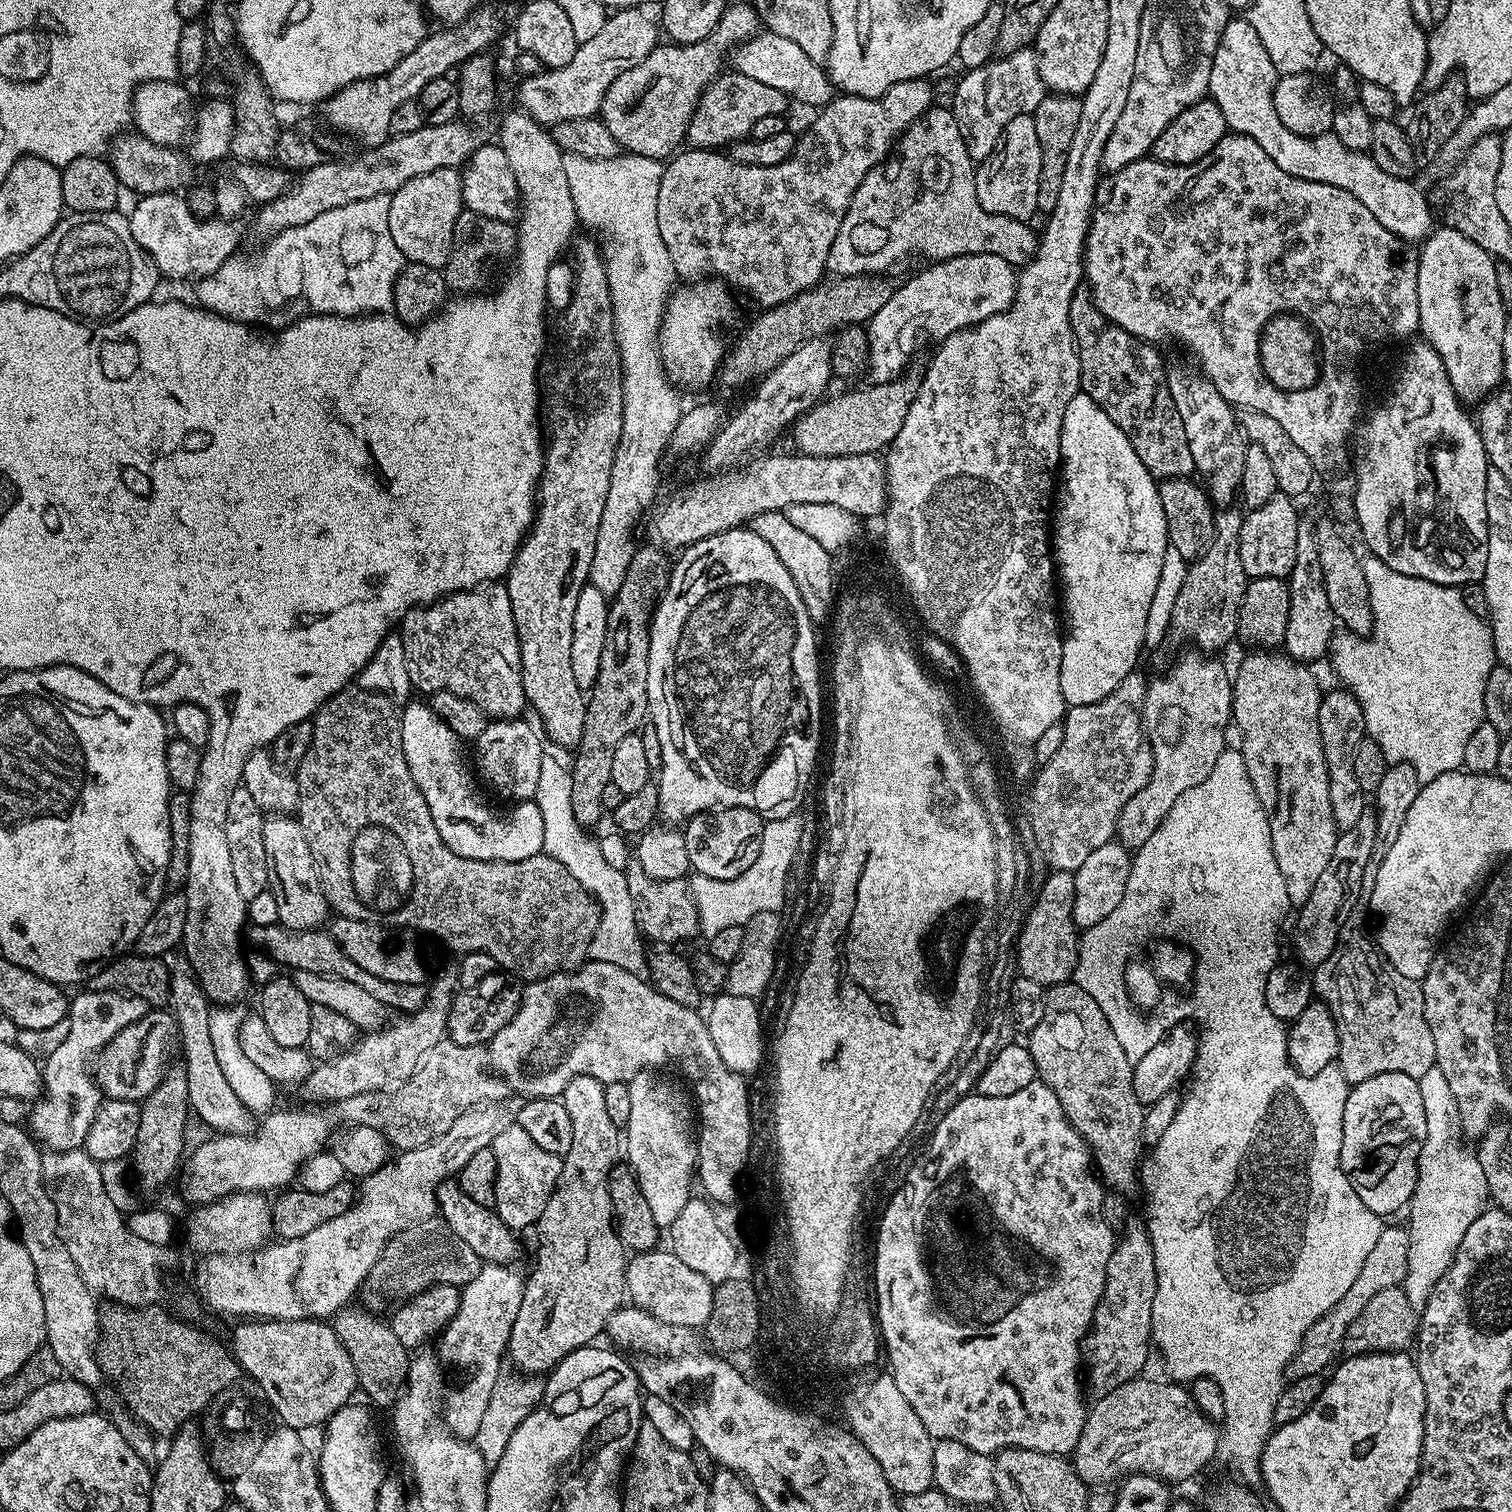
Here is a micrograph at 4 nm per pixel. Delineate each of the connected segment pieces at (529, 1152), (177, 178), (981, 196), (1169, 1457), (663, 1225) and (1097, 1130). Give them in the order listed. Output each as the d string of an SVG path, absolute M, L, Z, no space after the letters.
M511 1124L494 1138L491 1146L496 1159L496 1181L494 1182L494 1211L506 1226L513 1230L528 1228L537 1223L546 1210L546 1202L556 1189L560 1177L561 1157L550 1154L550 1150L542 1150L520 1124Z
M125 130L110 141L110 163L121 189L128 191L129 188L137 197L153 196L156 192L179 193L187 189L198 171L197 165L189 157L188 160L180 150L158 146L135 130Z
M1034 115L1013 118L998 146L986 159L979 161L975 169L976 193L978 202L982 202L982 210L1002 214L1006 218L1031 221L1031 216L1038 212L1038 178L1041 170L1042 150L1038 130L1034 130Z
M1139 1376L1115 1387L1099 1397L1094 1402L1096 1404L1091 1405L1074 1453L1074 1467L1086 1484L1106 1486L1104 1484L1130 1475L1157 1476L1174 1484L1190 1479L1211 1459L1217 1457L1220 1445L1219 1429L1199 1410L1191 1391L1185 1385L1172 1380L1160 1382L1146 1377Z
M645 1070L627 1081L631 1113L626 1127L626 1160L628 1156L632 1163L630 1171L636 1177L642 1194L646 1194L646 1203L650 1205L650 1214L654 1214L654 1222L662 1230L668 1230L674 1218L678 1218L682 1206L686 1206L686 1202L694 1196L694 1112L687 1095L684 1097L676 1088L663 1088L652 1075L651 1071Z
M1076 983L1053 984L1047 989L1038 1026L1027 1036L1026 1047L1033 1056L1039 1083L1054 1090L1070 1126L1087 1142L1105 1189L1131 1197L1142 1180L1140 1148L1145 1147L1142 1122L1146 1106L1134 1094L1134 1062L1126 1058L1106 1014Z

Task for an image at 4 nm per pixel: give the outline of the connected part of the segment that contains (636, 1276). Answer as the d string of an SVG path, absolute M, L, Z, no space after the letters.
M653 1250L651 1252L635 1253L628 1261L628 1290L627 1299L633 1305L642 1310L646 1310L658 1322L666 1322L673 1330L680 1328L698 1328L703 1329L707 1321L711 1318L711 1310L714 1306L715 1287L702 1274L690 1270L682 1258L678 1258L675 1252L671 1250Z

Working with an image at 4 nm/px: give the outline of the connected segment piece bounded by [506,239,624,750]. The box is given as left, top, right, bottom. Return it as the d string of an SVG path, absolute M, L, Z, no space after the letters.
M577 239L574 244L574 252L576 248L576 289L572 292L572 301L568 304L568 309L560 316L560 336L564 339L565 352L561 354L560 361L556 364L556 369L552 372L552 377L547 377L546 380L546 451L544 454L544 472L540 476L540 487L538 489L538 503L536 505L536 518L532 522L532 527L528 529L523 542L520 544L520 548L516 551L516 557L514 562L510 566L508 575L506 577L506 583L508 586L508 593L510 594L510 606L512 607L512 613L514 614L514 626L518 630L518 638L520 639L520 657L522 658L522 686L524 687L524 698L525 701L533 708L534 711L540 715L540 720L544 723L542 732L545 737L548 736L557 744L560 748L568 748L568 750L575 749L576 745L579 744L582 734L584 733L584 719L586 718L586 710L588 705L586 703L586 692L578 686L578 682L574 682L574 670L570 663L570 641L574 638L574 606L578 604L578 594L584 589L584 585L589 583L588 575L592 569L592 563L594 562L594 546L598 542L598 526L602 522L602 509L606 506L606 494L610 490L610 466L614 466L614 454L618 450L618 442L622 438L622 378L624 377L623 370L620 369L620 347L616 345L616 335L614 334L614 314L612 313L612 303L610 302L610 290L608 289L608 283L606 282L606 270L604 269L604 258L601 249L598 247L597 241L592 240L580 240Z

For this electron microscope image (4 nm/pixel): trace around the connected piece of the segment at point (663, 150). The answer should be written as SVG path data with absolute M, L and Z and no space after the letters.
M729 3L721 16L720 24L704 41L698 41L696 44L661 43L644 61L616 78L610 90L606 90L606 98L598 113L599 119L604 121L606 130L610 130L610 134L620 143L625 153L654 158L661 162L667 161L685 143L690 118L700 102L700 95L720 75L725 67L726 57L736 45L743 44L756 35L761 24L757 9L755 12L748 4Z

